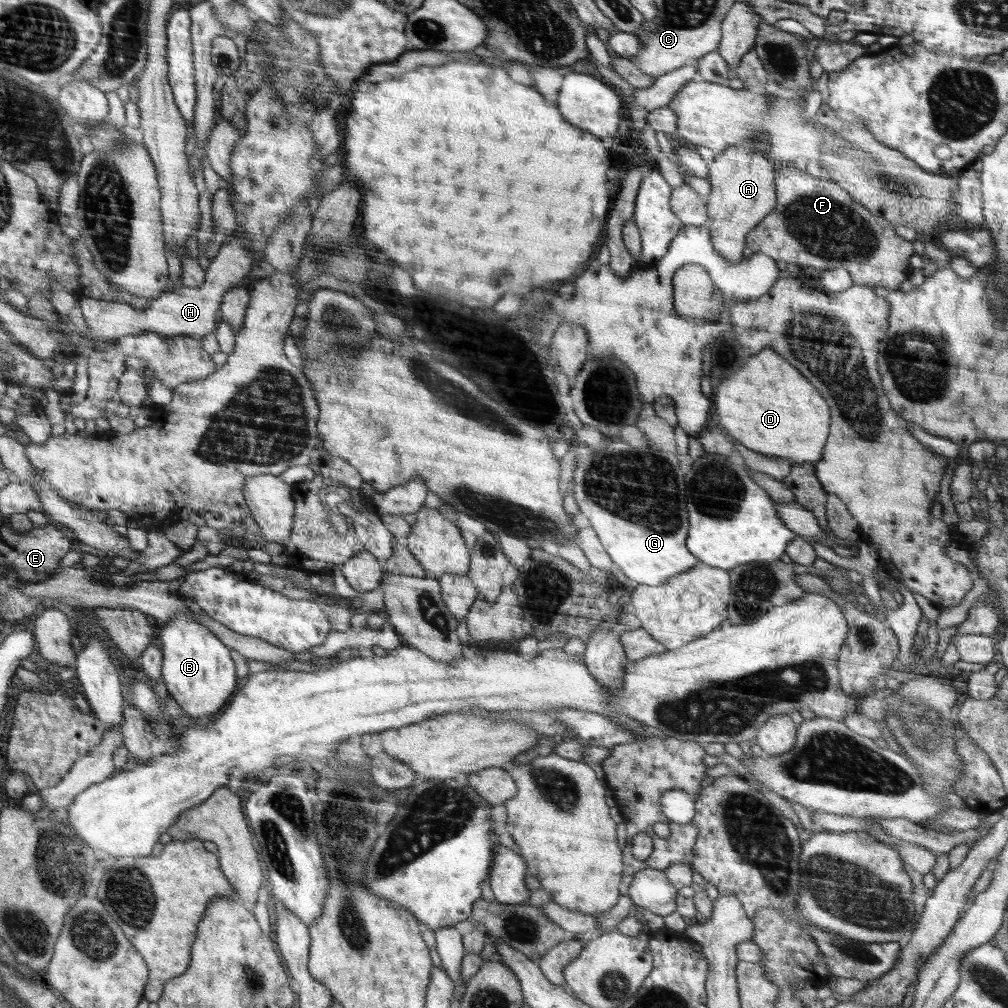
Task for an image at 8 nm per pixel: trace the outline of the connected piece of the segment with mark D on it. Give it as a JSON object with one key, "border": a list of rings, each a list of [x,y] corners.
{"border":[[[764,348],[752,356],[732,378],[726,378],[716,392],[720,424],[750,450],[780,456],[794,464],[816,463],[828,438],[830,410],[820,392],[782,356]]]}

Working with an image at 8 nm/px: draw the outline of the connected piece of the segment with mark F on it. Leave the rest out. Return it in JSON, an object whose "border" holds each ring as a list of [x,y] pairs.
{"border":[[[792,165],[790,166],[780,166],[775,172],[774,186],[776,188],[777,204],[776,208],[772,209],[768,216],[765,216],[761,222],[747,235],[748,241],[746,242],[746,247],[753,250],[755,253],[762,253],[770,256],[775,261],[784,260],[784,262],[792,262],[792,264],[797,264],[801,268],[806,268],[809,266],[814,267],[818,271],[825,271],[828,269],[836,269],[838,266],[845,268],[854,283],[859,285],[868,285],[869,287],[883,286],[884,288],[889,288],[890,290],[898,290],[900,284],[904,280],[908,279],[913,269],[910,266],[910,257],[915,254],[913,249],[913,244],[897,236],[893,230],[892,225],[888,224],[887,220],[883,218],[876,218],[868,209],[864,209],[864,206],[856,203],[844,188],[838,186],[836,182],[832,180],[820,180],[820,178],[815,178],[808,172],[802,172],[802,170],[797,170]]]}

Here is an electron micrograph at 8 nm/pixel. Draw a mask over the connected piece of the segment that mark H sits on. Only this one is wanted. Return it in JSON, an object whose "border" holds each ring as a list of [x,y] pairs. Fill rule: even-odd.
{"border":[[[238,230],[234,237],[219,248],[218,254],[208,266],[207,282],[199,287],[179,287],[172,292],[163,292],[156,301],[151,302],[151,306],[144,310],[134,309],[119,300],[105,301],[82,296],[81,312],[85,318],[87,330],[78,330],[78,334],[88,340],[86,346],[93,348],[106,341],[113,342],[123,336],[136,336],[144,332],[170,337],[182,335],[197,340],[206,334],[212,334],[218,326],[217,314],[223,305],[224,296],[251,272],[254,256],[248,250],[242,235],[241,230]]]}

